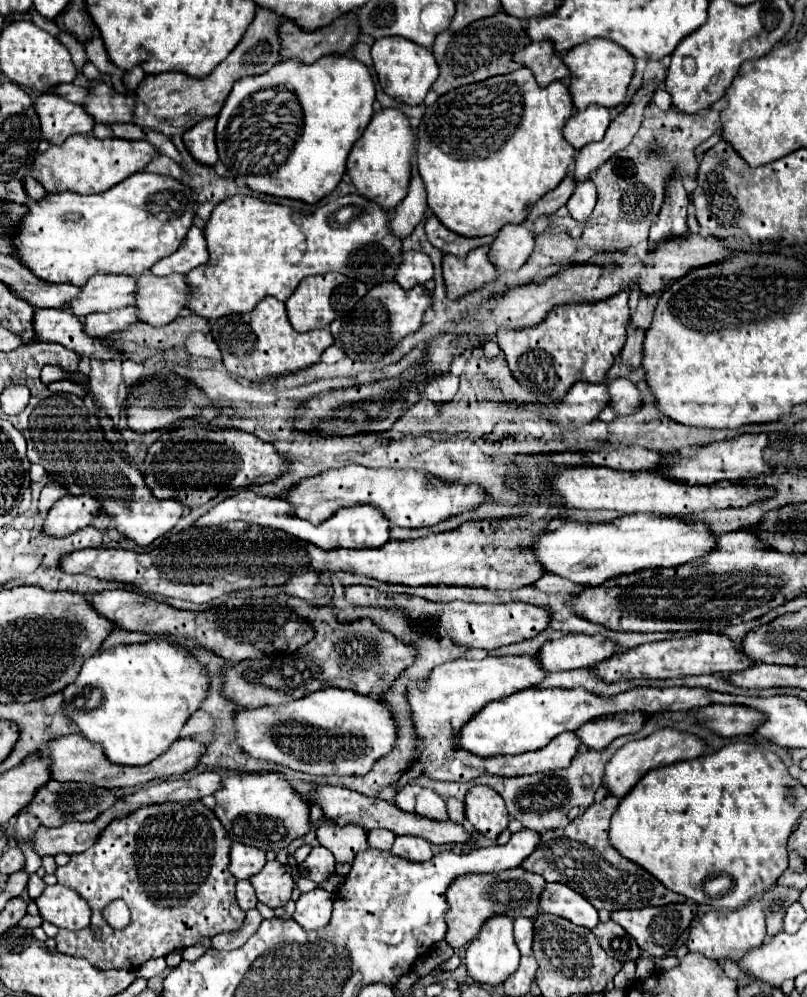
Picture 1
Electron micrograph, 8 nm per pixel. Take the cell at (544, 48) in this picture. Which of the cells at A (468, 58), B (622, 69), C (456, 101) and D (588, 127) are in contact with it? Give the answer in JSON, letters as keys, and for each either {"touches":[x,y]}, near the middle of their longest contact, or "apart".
{"A":{"touches":[516,52]},"B":{"touches":[567,67]},"C":{"touches":[535,77]},"D":"apart"}

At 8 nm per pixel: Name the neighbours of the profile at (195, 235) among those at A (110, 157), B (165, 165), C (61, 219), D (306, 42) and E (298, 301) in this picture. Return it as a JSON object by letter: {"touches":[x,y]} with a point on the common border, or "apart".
{"A":"apart","B":"apart","C":{"touches":[172,252]},"D":"apart","E":"apart"}

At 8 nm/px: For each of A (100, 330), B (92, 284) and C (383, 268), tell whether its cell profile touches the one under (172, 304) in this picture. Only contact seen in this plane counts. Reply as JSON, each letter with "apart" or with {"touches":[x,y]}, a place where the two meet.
{"A":{"touches":[136,313]},"B":{"touches":[135,291]},"C":{"touches":[189,290]}}

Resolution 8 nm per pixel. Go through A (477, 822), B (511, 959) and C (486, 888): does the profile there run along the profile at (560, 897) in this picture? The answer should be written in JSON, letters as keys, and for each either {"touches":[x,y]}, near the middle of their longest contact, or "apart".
{"A":"apart","B":"apart","C":{"touches":[539,897]}}

